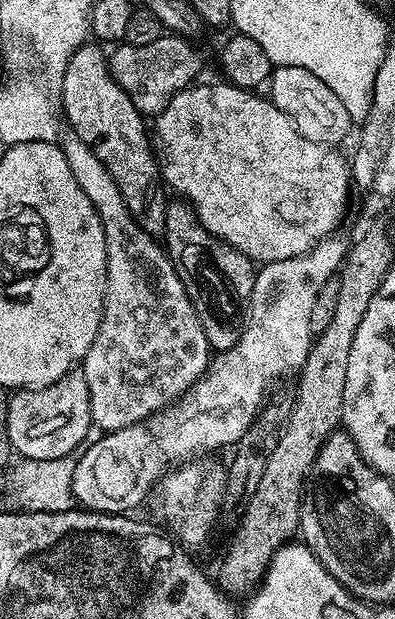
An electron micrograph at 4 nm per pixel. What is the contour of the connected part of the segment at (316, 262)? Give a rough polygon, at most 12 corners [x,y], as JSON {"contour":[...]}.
{"contour":[[342,233],[262,264],[233,349],[146,422],[100,434],[74,502],[134,512],[231,449],[305,365]]}

